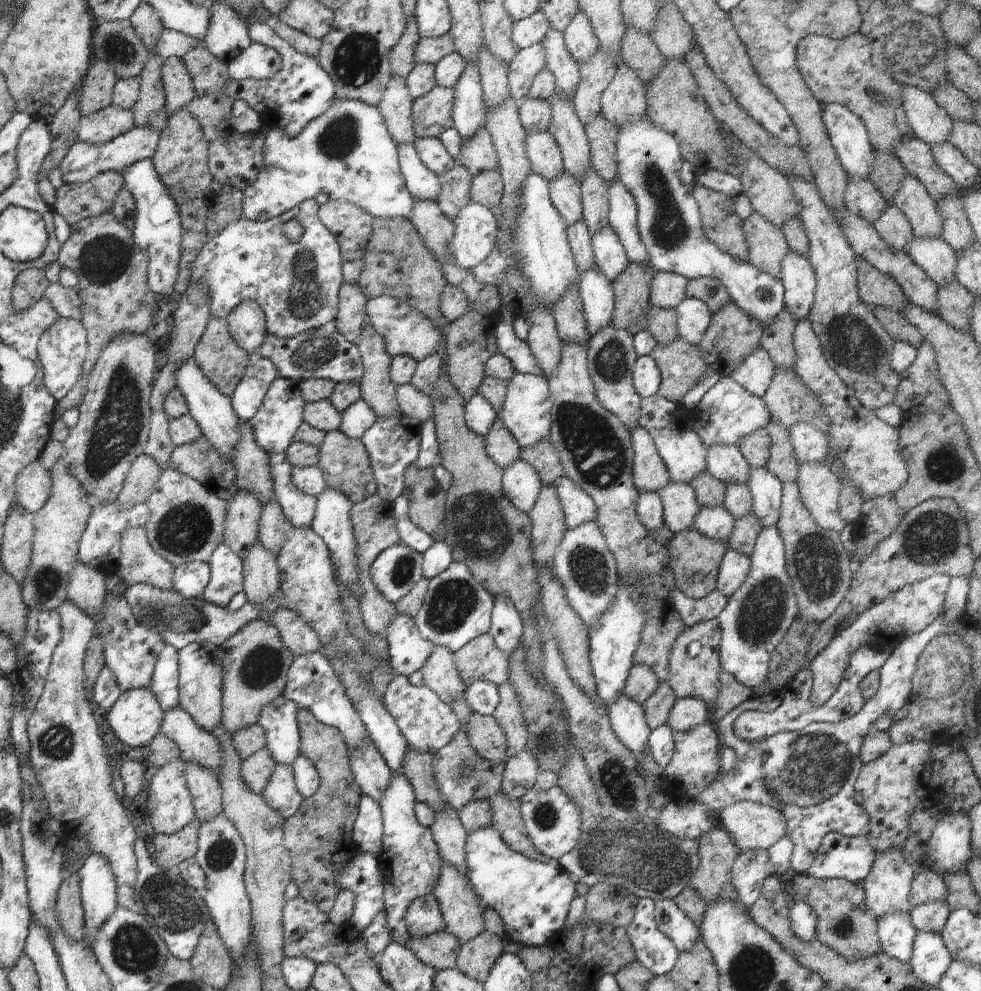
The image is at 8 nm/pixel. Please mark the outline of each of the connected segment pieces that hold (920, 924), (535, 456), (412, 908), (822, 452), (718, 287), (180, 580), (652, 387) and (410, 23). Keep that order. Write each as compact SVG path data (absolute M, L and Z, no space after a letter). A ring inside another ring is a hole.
M930 901L915 906L911 912L912 926L923 933L938 933L939 935L948 920L951 910L946 902Z
M547 439L534 446L521 449L519 458L536 469L542 487L554 487L557 480L565 476L565 470L556 449Z
M433 894L412 901L405 914L405 923L409 936L415 939L423 939L446 928L438 901Z
M796 423L789 429L790 440L799 463L825 464L830 444L827 436L815 426Z
M714 277L689 280L686 294L688 297L704 302L712 315L716 314L724 305L732 302L727 288Z
M192 561L176 566L173 574L174 589L186 598L200 598L211 579L209 563Z
M650 356L636 357L632 369L633 385L641 398L658 395L662 377L656 361Z
M414 16L408 17L406 28L398 42L392 47L389 54L389 61L394 75L399 77L408 76L414 68L414 49L420 39L416 19Z

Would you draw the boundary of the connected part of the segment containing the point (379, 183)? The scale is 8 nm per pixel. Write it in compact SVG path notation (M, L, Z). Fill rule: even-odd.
M336 98L324 114L311 120L296 136L289 136L278 127L267 130L264 136L265 167L260 169L257 179L243 190L242 212L246 219L273 219L308 199L315 200L319 205L334 199L348 201L373 217L411 217L415 202L400 170L397 144L388 132L378 107L362 101Z

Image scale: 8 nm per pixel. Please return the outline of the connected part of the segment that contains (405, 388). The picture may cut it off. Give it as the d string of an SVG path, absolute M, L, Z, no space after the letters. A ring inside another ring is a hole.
M410 383L396 385L395 395L402 414L420 425L433 418L433 406L429 396Z

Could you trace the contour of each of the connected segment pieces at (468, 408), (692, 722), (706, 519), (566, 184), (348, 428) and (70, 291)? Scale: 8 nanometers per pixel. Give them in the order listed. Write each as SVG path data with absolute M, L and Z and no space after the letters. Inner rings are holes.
M477 392L466 401L464 408L466 426L477 435L485 437L497 419L494 407Z
M690 697L676 699L667 718L667 725L673 731L685 733L706 723L708 715L708 707L702 700Z
M724 506L703 507L694 519L693 527L708 538L728 542L735 520Z
M563 172L549 182L549 193L567 228L583 220L581 184L576 179Z
M362 398L341 412L340 429L351 439L361 439L365 430L368 430L379 418Z
M49 283L44 291L43 298L49 300L52 308L66 319L81 320L81 300L76 285L66 287L62 283Z

